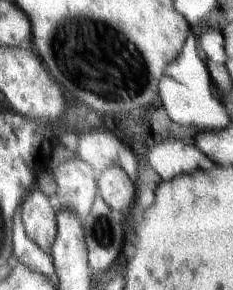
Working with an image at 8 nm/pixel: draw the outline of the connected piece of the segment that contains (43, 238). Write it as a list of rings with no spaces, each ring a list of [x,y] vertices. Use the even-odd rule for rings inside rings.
[[[35,186],[23,199],[19,212],[28,238],[34,240],[40,250],[50,254],[57,235],[57,209],[50,204],[48,196]]]

